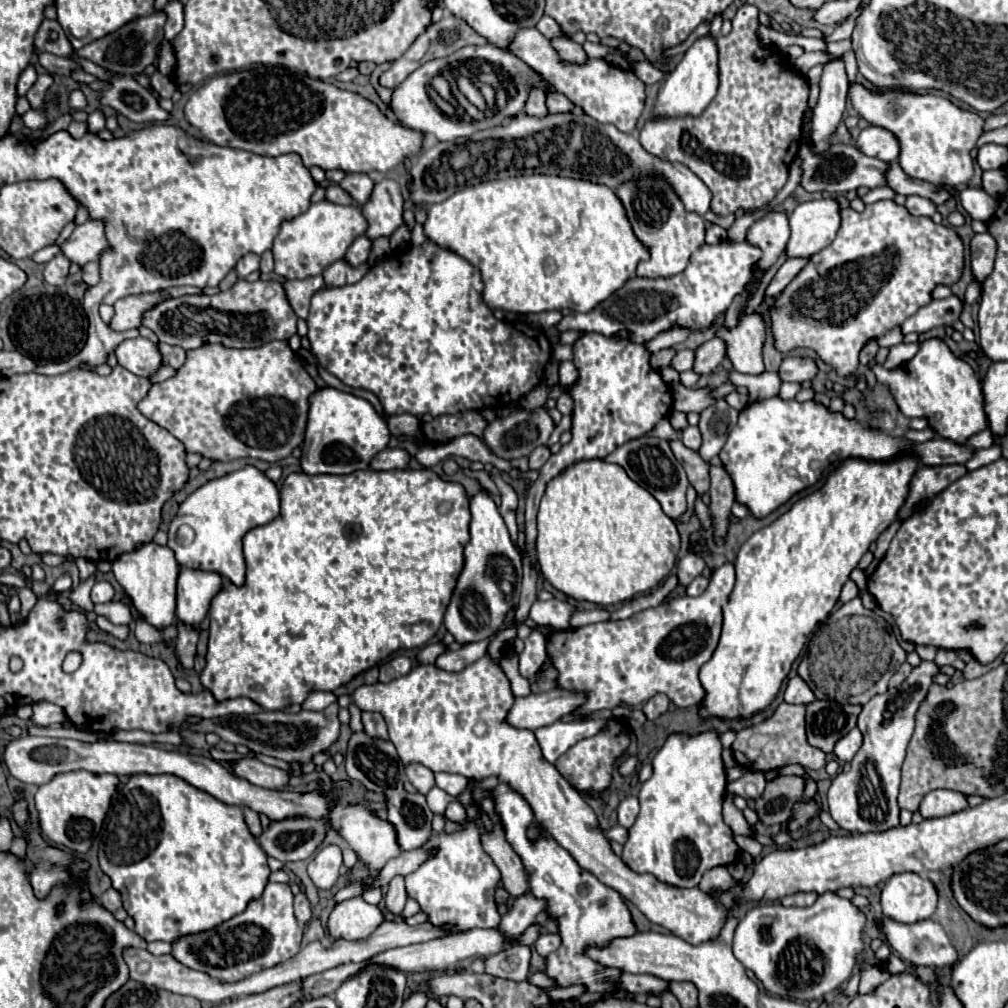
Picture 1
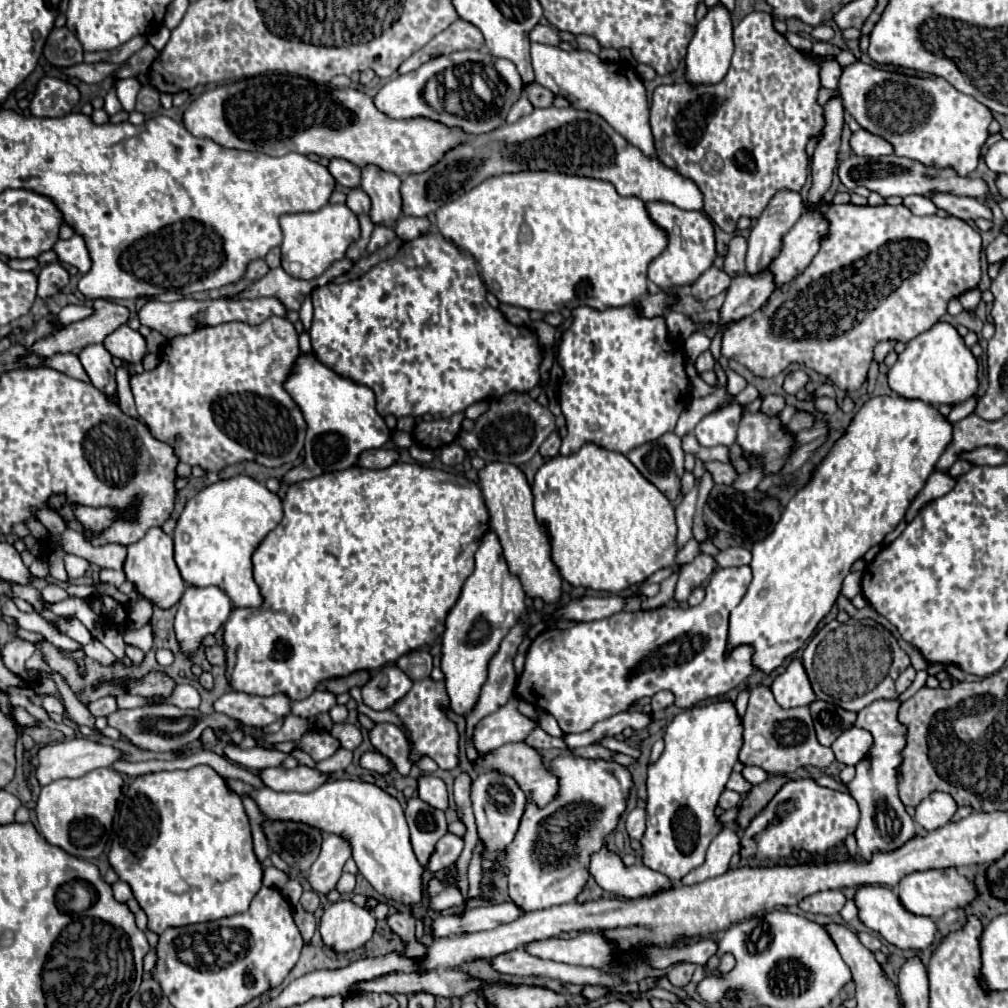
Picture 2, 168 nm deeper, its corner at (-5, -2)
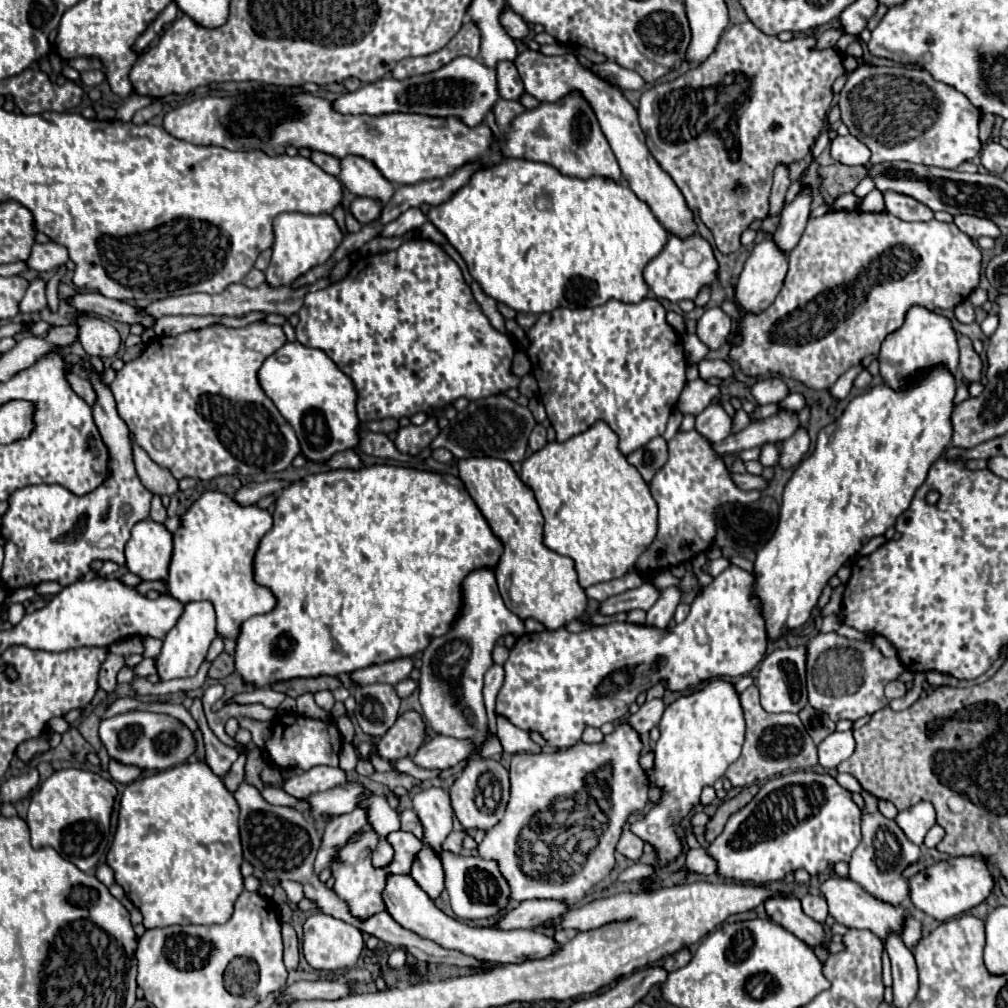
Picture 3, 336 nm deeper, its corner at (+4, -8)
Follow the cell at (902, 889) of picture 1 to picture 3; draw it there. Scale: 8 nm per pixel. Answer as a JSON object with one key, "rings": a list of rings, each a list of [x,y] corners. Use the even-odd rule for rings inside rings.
{"rings":[[[954,857],[954,863],[938,861],[908,879],[912,905],[918,911],[934,917],[936,921],[948,921],[956,915],[980,905],[990,895],[992,885],[994,885],[992,875],[982,857]]]}

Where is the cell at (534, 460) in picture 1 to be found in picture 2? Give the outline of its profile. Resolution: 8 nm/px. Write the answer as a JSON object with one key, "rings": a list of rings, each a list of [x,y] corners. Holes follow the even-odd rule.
{"rings":[[[553,431],[553,433],[543,441],[543,445],[541,445],[539,453],[541,453],[545,459],[551,459],[551,457],[555,457],[555,455],[559,453],[559,447],[561,447],[559,433],[557,433],[557,431]]]}

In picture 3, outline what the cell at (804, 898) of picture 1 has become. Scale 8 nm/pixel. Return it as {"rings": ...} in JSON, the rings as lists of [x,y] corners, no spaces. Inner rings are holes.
{"rings":[[[806,895],[800,899],[802,901],[802,909],[808,917],[812,917],[814,921],[824,923],[828,917],[828,907],[826,907],[826,899],[824,897],[814,897],[814,895]]]}

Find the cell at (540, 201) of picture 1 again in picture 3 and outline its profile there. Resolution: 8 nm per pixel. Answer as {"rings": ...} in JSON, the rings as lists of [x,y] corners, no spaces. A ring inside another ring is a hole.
{"rings":[[[493,110],[486,115],[485,123],[495,135],[486,159],[488,167],[476,171],[450,201],[432,207],[428,213],[434,227],[462,255],[472,279],[482,291],[518,313],[532,315],[550,313],[558,307],[598,307],[612,297],[622,303],[642,301],[648,295],[642,271],[668,241],[668,231],[652,209],[638,199],[628,185],[618,185],[604,177],[568,177],[546,163],[502,159],[502,132],[495,122]]]}

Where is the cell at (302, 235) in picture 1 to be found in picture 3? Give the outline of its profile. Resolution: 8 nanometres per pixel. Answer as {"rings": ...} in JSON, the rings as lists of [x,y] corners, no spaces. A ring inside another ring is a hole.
{"rings":[[[280,213],[274,219],[274,245],[272,245],[272,261],[266,269],[266,281],[272,287],[292,285],[298,277],[308,273],[312,267],[326,263],[336,247],[342,243],[344,233],[332,215],[302,215],[302,213]]]}

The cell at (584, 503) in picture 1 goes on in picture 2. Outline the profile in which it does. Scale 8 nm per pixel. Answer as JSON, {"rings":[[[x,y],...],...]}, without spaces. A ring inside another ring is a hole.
{"rings":[[[585,443],[571,455],[555,455],[535,473],[533,497],[537,519],[549,525],[549,533],[553,537],[553,561],[563,579],[573,587],[619,593],[625,587],[643,583],[657,569],[675,563],[675,509],[671,501],[651,481],[647,481],[623,453],[609,451],[595,443]]]}

